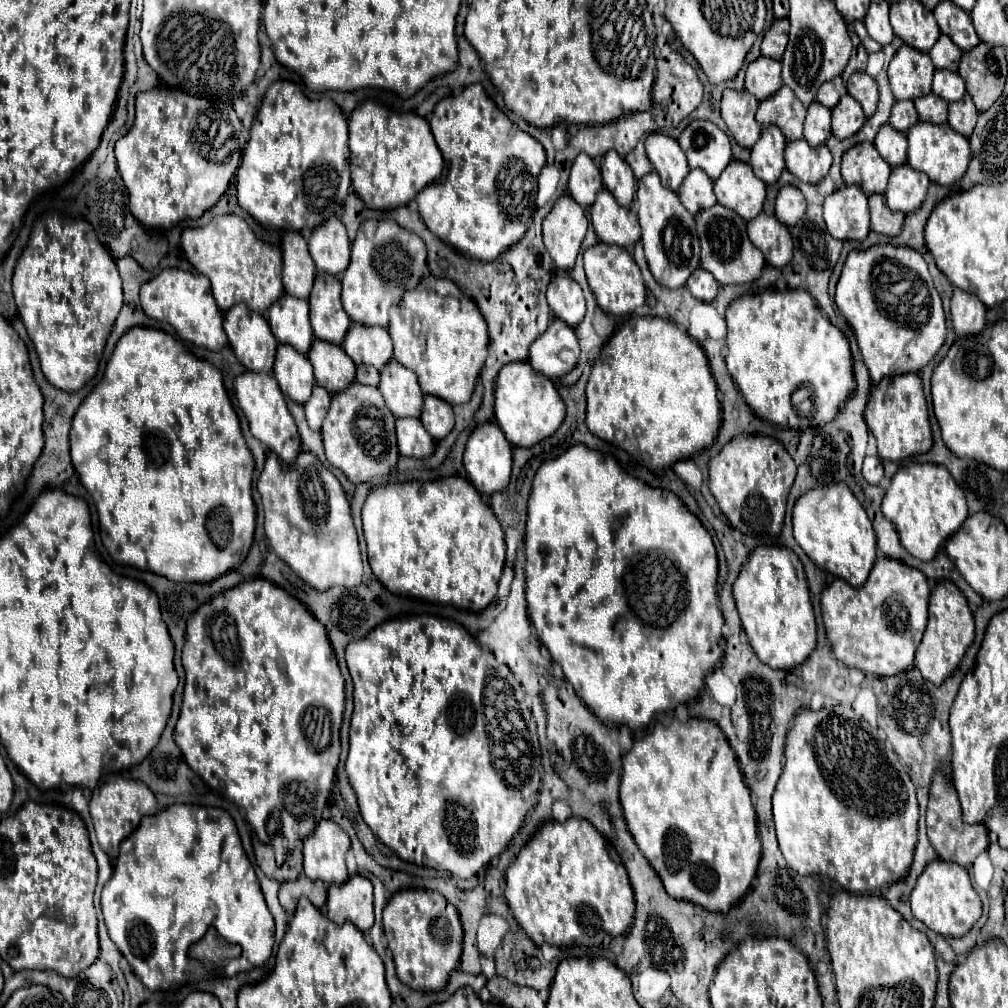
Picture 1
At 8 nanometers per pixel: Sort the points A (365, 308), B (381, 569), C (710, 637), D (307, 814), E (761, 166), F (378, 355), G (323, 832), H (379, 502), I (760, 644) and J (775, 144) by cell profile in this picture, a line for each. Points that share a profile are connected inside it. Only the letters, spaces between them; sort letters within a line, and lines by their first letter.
A
B H
C
D
E J
F
G
I

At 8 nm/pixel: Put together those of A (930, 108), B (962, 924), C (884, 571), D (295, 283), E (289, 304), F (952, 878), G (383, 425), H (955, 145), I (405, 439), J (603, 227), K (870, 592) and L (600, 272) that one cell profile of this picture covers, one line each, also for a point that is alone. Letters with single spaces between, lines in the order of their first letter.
A
B F
C K
D
E
G
H
I
J
L

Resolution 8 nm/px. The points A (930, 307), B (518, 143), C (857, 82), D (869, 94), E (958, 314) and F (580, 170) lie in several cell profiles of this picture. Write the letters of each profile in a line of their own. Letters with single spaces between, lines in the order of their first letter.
A
B
C D
E
F

